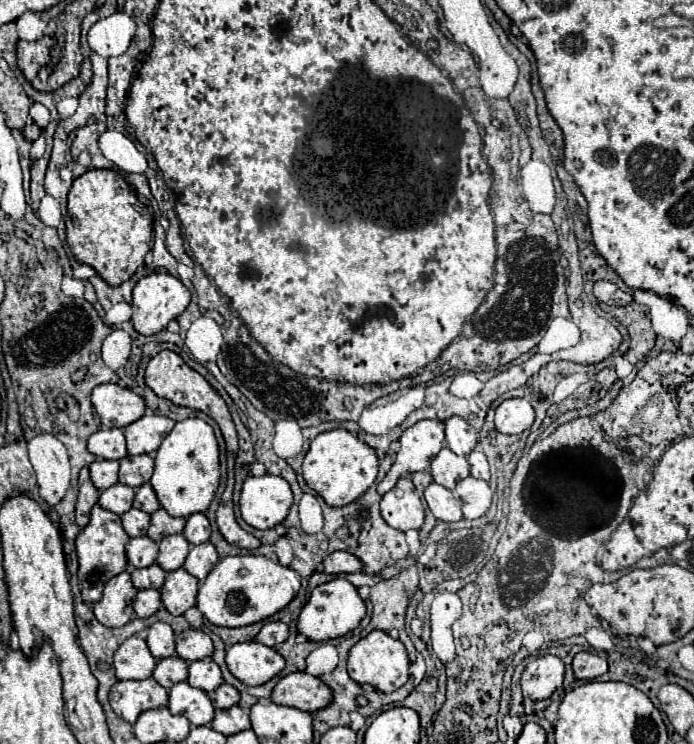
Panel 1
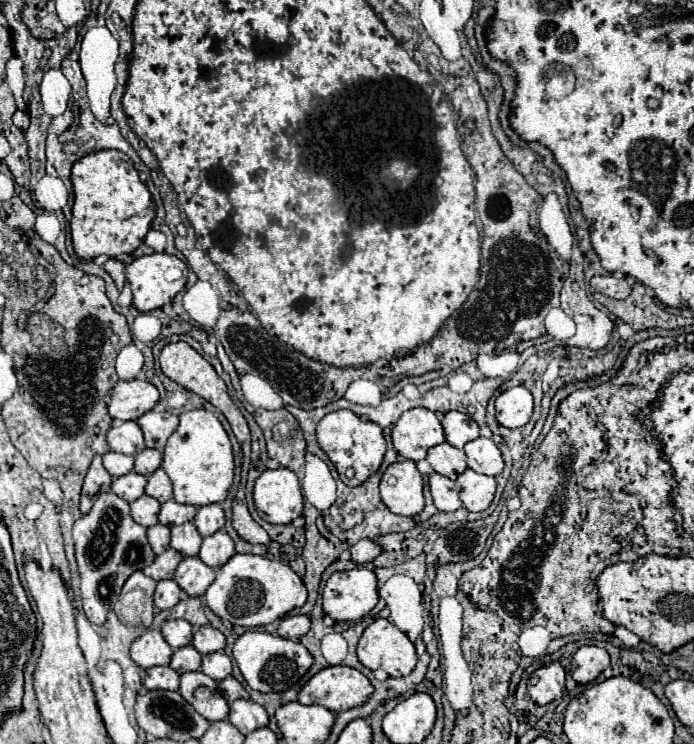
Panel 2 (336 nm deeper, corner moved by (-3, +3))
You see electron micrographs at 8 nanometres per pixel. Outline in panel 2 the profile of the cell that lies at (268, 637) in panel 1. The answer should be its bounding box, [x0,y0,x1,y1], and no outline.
[278,616,310,638]

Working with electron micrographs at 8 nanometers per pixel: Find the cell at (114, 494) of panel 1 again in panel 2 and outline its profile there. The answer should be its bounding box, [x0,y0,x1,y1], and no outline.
[112,472,146,502]

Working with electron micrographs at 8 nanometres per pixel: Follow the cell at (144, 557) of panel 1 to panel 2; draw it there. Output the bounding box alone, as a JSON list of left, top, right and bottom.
[148,524,170,554]

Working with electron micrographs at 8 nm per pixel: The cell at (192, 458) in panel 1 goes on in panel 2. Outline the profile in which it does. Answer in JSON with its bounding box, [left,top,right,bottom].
[162,410,234,506]

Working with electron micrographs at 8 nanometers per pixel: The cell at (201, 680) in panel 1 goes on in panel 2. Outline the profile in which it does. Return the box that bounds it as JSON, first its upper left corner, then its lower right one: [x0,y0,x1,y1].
[200,652,232,682]

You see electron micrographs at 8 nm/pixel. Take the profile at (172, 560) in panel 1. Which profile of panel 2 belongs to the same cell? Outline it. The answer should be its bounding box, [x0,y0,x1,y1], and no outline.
[170,522,202,558]

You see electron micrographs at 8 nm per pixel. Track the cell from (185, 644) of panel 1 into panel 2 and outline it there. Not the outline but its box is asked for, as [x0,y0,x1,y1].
[192,624,226,654]

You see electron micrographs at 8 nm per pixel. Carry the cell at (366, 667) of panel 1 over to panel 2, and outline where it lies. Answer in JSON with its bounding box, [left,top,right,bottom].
[358,618,416,678]

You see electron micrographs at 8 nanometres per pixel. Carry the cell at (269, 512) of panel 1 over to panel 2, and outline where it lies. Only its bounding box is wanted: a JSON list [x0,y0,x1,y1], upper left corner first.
[254,468,302,524]

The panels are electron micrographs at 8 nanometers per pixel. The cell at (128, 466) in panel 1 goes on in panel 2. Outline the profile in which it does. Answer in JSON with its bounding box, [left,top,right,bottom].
[134,450,162,476]

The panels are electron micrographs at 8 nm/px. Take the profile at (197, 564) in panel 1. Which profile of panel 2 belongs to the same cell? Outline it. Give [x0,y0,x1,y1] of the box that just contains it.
[198,530,234,568]

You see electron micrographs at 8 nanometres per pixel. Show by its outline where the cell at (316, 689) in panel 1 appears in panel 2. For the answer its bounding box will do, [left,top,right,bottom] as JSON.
[298,666,372,714]

